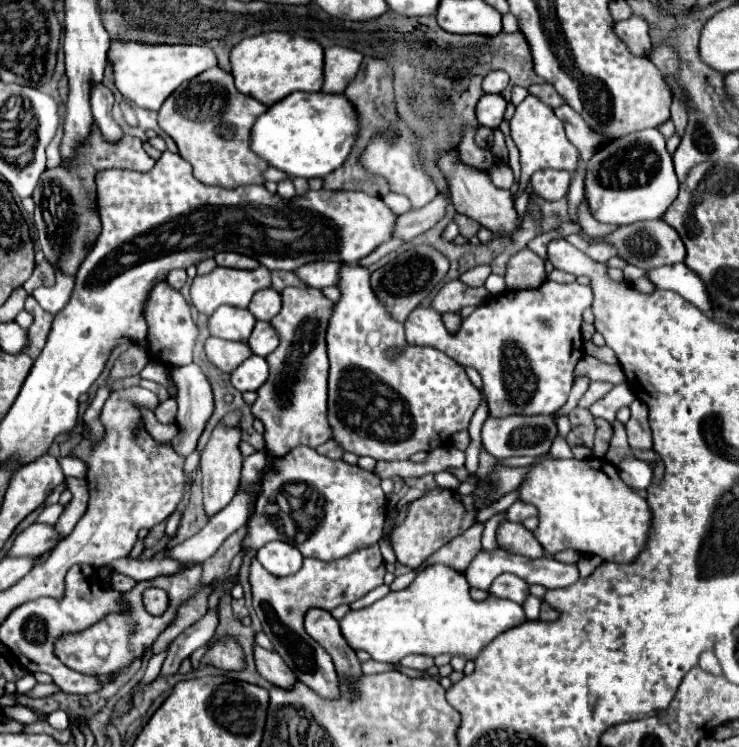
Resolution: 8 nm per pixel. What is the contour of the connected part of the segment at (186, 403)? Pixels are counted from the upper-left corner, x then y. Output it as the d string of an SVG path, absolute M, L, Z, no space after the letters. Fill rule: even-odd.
M188 364L188 366L176 366L172 368L172 380L178 388L178 416L176 416L176 422L180 426L180 434L172 440L172 446L178 454L182 456L188 456L194 448L196 448L196 442L208 422L208 418L212 416L212 410L214 410L214 398L212 398L212 388L204 376L204 372L200 370L200 366L196 364Z

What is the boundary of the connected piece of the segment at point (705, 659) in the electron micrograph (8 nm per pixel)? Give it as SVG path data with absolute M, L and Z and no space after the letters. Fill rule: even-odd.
M704 652L704 656L700 656L700 666L706 670L706 672L712 672L714 676L722 674L722 668L720 668L720 662L716 660L714 652Z

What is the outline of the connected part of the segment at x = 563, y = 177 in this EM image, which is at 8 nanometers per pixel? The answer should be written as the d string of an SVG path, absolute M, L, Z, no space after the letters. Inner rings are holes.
M538 170L530 178L534 196L542 200L560 200L566 196L570 186L570 172L564 170Z

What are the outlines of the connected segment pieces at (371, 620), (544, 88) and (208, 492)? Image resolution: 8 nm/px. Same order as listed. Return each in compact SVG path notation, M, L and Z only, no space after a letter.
M434 564L420 572L408 588L390 592L368 608L350 610L340 620L340 628L354 650L362 648L378 662L398 664L408 654L426 654L432 658L450 654L476 660L488 642L522 622L526 622L526 616L520 604L492 594L476 602L470 598L466 578L460 572L444 564Z
M532 84L532 88L528 88L528 92L536 98L540 98L550 108L556 108L556 106L564 104L564 100L558 96L558 92L554 90L552 84Z
M218 424L210 436L210 442L206 444L202 452L200 470L202 470L202 490L204 490L204 512L208 518L212 518L222 508L226 508L238 490L240 470L242 470L242 460L244 460L238 450L238 442L240 442L238 428L228 428L228 426Z

